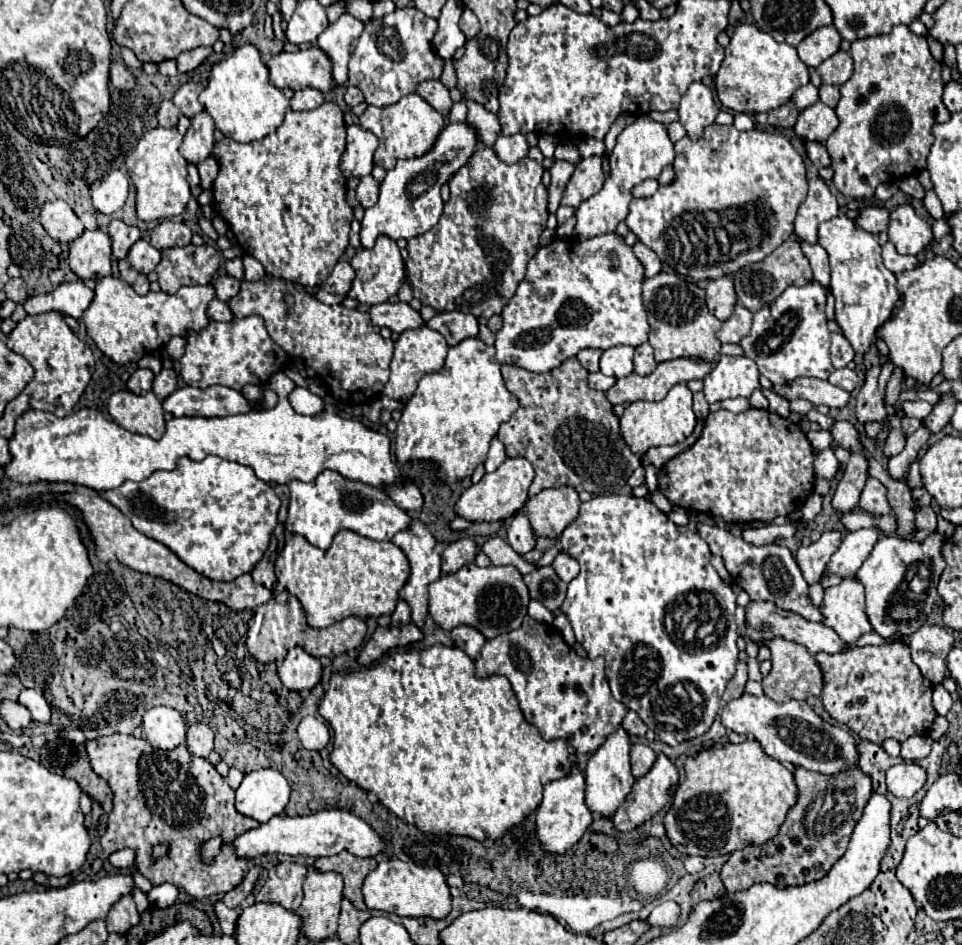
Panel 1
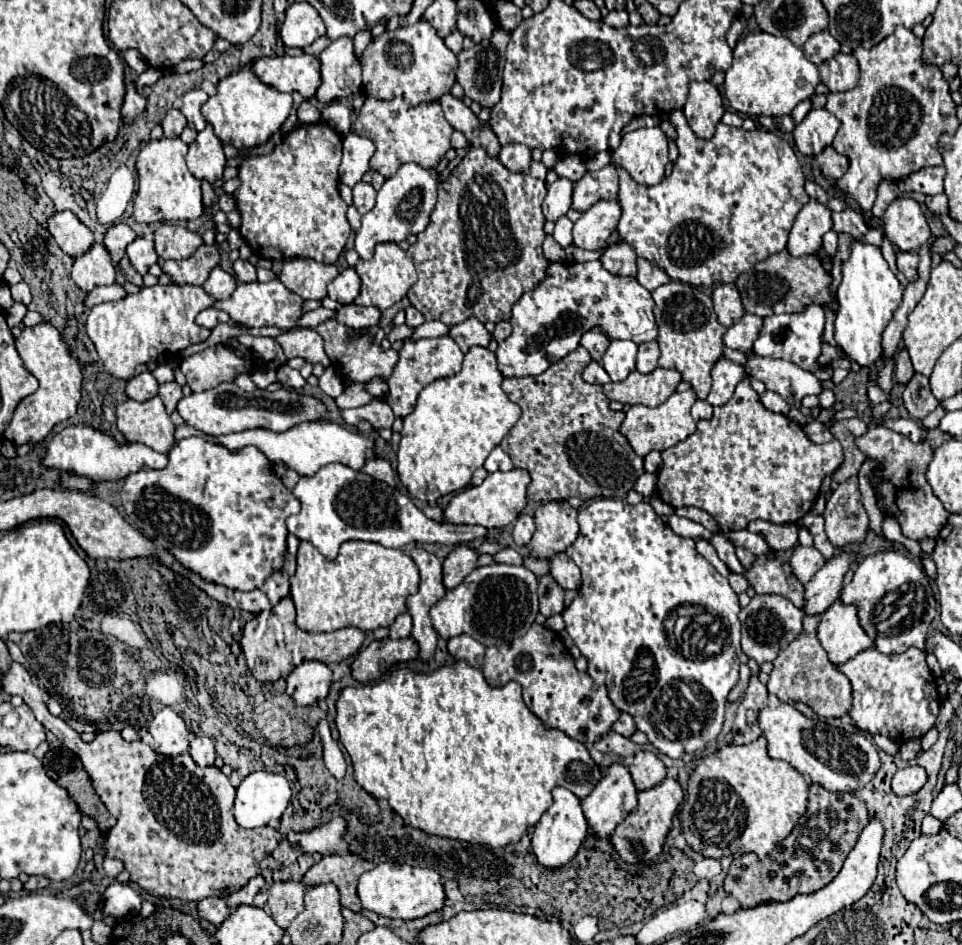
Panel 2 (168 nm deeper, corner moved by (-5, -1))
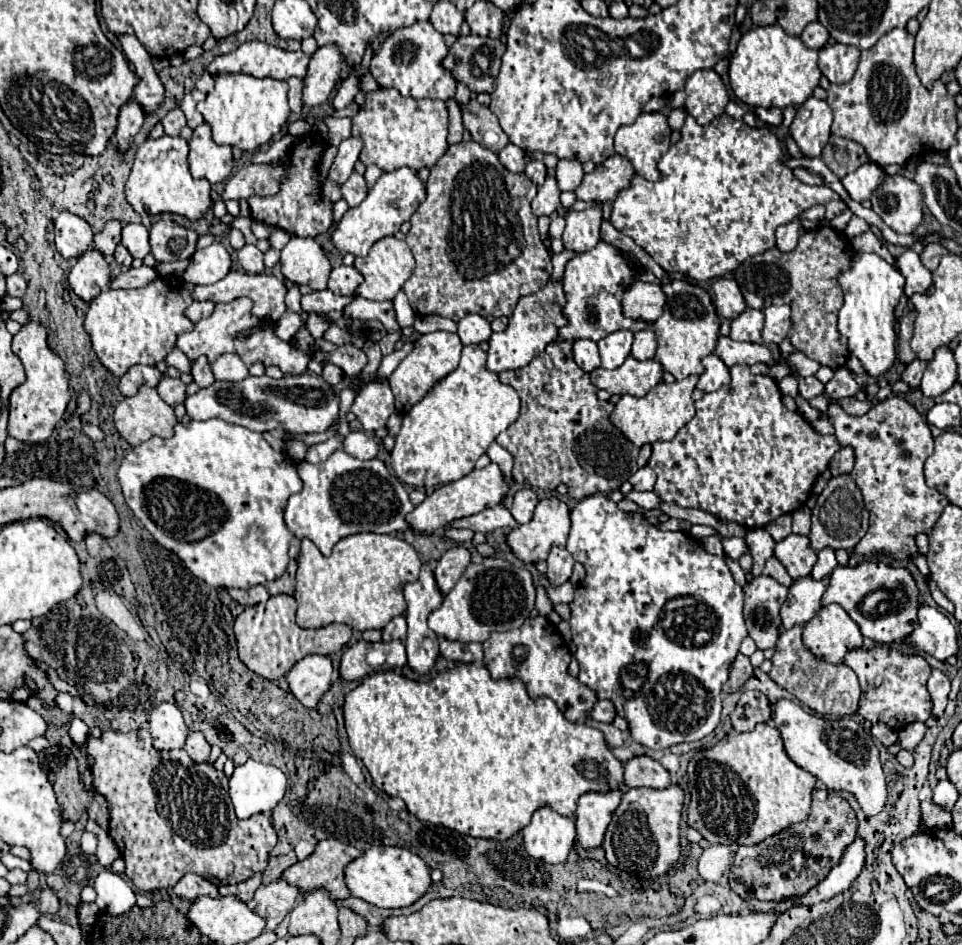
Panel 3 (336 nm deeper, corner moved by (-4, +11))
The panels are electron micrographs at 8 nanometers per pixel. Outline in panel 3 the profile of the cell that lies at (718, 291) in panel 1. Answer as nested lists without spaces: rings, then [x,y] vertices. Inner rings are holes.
[[[718,278],[712,284],[712,298],[714,298],[716,312],[728,320],[734,320],[738,314],[742,314],[746,310],[744,296],[742,296],[738,284],[730,278]]]

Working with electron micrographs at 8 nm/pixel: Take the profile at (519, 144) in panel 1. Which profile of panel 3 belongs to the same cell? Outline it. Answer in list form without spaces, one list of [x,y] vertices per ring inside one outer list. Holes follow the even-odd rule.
[[[508,144],[504,146],[500,152],[498,152],[498,158],[500,162],[510,170],[510,172],[524,172],[524,166],[526,166],[526,152],[514,144]]]

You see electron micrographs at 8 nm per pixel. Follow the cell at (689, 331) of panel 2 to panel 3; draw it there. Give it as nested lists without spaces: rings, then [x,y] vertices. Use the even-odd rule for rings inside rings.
[[[672,280],[668,284],[662,284],[662,290],[666,294],[666,304],[664,314],[654,324],[654,332],[658,338],[654,360],[658,360],[662,368],[676,380],[684,380],[690,374],[702,374],[702,358],[714,352],[720,336],[720,320],[714,310],[712,298],[702,286],[686,280]]]

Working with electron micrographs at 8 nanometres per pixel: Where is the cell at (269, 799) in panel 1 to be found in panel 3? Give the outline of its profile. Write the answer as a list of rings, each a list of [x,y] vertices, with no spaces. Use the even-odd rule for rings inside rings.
[[[248,760],[236,766],[230,776],[230,800],[236,816],[246,820],[260,812],[272,812],[274,806],[284,798],[288,780],[284,772],[272,764]]]

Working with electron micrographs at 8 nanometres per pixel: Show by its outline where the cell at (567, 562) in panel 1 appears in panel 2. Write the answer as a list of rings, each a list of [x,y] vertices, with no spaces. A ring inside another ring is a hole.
[[[557,554],[551,558],[551,576],[565,590],[575,590],[581,582],[581,572],[577,564],[567,558],[567,554]]]

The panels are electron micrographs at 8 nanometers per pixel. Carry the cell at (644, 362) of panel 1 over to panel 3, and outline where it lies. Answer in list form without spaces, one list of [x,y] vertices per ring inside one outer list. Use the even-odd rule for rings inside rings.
[[[652,328],[640,330],[634,334],[634,344],[632,344],[632,358],[636,360],[650,360],[656,354],[656,336]]]

